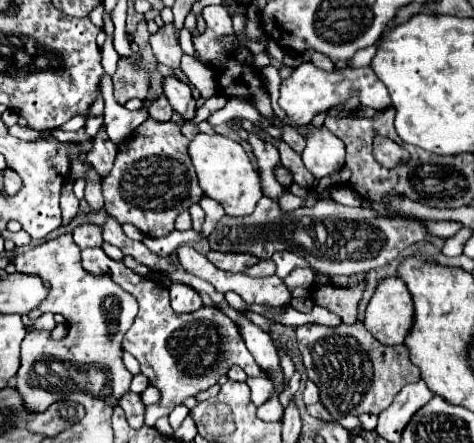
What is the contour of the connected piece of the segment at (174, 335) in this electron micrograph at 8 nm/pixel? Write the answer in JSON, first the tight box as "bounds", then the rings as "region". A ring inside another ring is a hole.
{"bounds":[82,248,266,426],"region":[[[102,248],[82,250],[82,266],[90,274],[108,274],[122,290],[138,300],[138,316],[132,328],[124,334],[122,348],[140,362],[142,374],[148,378],[150,386],[160,390],[160,402],[146,406],[148,426],[154,426],[160,416],[168,416],[170,408],[182,404],[188,396],[208,390],[234,364],[242,366],[248,376],[266,376],[242,344],[238,326],[228,316],[222,316],[222,312],[204,306],[192,314],[176,314],[170,308],[168,290],[160,282],[134,274],[124,262],[108,258]]]}

